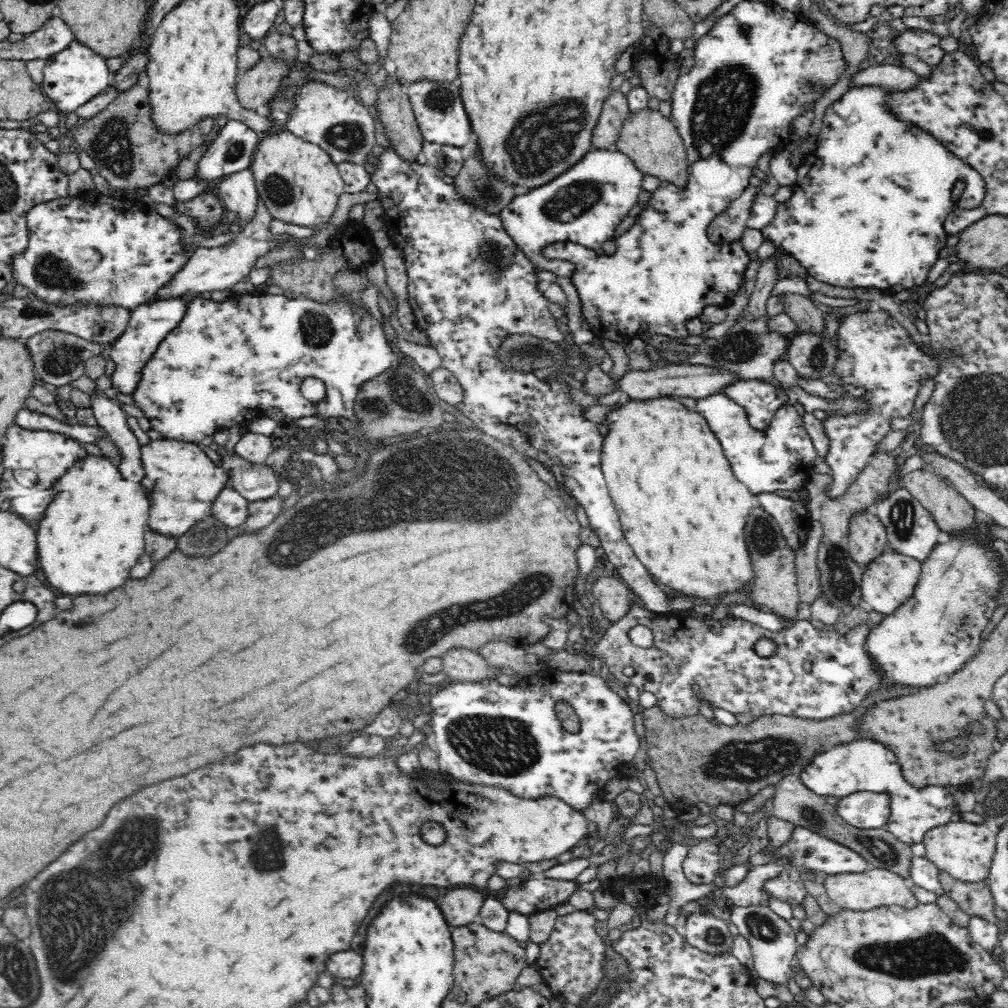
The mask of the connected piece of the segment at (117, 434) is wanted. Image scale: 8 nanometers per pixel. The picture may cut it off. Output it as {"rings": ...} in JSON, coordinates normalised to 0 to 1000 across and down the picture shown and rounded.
{"rings":[[[93,387],[89,391],[89,405],[96,422],[107,429],[107,433],[119,446],[119,458],[116,465],[125,476],[137,478],[143,472],[141,466],[140,442],[135,432],[127,424],[126,411],[119,405],[115,395],[109,395],[103,387]]]}

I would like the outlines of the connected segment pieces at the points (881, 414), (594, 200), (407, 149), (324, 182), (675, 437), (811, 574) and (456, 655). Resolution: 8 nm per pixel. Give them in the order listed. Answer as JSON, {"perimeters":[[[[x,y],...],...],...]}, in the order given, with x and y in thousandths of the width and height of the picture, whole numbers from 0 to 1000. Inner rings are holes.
{"perimeters":[[[[866,306],[857,310],[847,311],[837,313],[830,323],[829,331],[830,355],[829,363],[827,363],[827,373],[831,373],[835,377],[835,381],[823,380],[823,384],[830,389],[836,389],[837,393],[841,393],[835,385],[836,381],[849,382],[856,384],[861,393],[866,394],[865,397],[858,397],[864,401],[864,409],[861,412],[846,412],[843,414],[835,414],[822,411],[821,415],[816,418],[817,429],[823,437],[823,444],[818,457],[823,463],[825,476],[818,482],[818,491],[831,497],[835,494],[841,482],[851,474],[851,471],[858,466],[858,463],[864,458],[865,452],[870,448],[869,442],[884,428],[883,417],[885,415],[900,415],[908,405],[907,396],[911,391],[911,378],[915,375],[926,375],[930,368],[930,359],[924,353],[922,342],[919,340],[916,344],[911,343],[905,336],[903,330],[891,320],[877,307]]],[[[587,147],[575,161],[572,161],[567,169],[554,175],[550,181],[546,181],[534,188],[528,188],[520,194],[514,194],[506,202],[502,202],[498,206],[498,222],[510,240],[513,240],[514,244],[517,244],[518,248],[529,257],[534,268],[545,268],[553,274],[565,276],[567,272],[567,261],[565,259],[542,255],[538,253],[538,250],[546,243],[563,240],[595,249],[601,238],[609,239],[611,224],[633,202],[633,194],[638,189],[639,175],[640,173],[633,168],[629,160],[611,147]]],[[[385,73],[382,82],[375,87],[372,102],[382,135],[391,144],[391,149],[407,160],[417,160],[420,135],[403,92],[403,84],[395,79],[393,73]]],[[[274,125],[258,133],[247,167],[253,177],[255,192],[262,197],[266,217],[312,226],[321,224],[342,188],[334,163],[324,150],[282,126]]],[[[663,393],[643,398],[625,397],[621,402],[605,410],[598,418],[603,422],[604,429],[598,440],[596,465],[613,509],[619,534],[633,556],[641,562],[642,567],[653,575],[652,579],[661,581],[671,591],[687,591],[694,595],[708,595],[716,589],[728,589],[728,587],[734,587],[734,583],[740,583],[740,579],[748,575],[748,564],[743,542],[738,538],[738,520],[741,518],[744,505],[750,501],[750,492],[726,470],[724,459],[718,453],[716,443],[701,420],[692,411],[688,411],[688,408],[681,407],[676,399],[673,397],[669,399],[668,394]]],[[[805,517],[804,526],[796,549],[791,550],[789,564],[794,597],[805,599],[813,589],[813,567],[811,563],[811,548],[816,530],[815,519]]],[[[454,642],[443,645],[437,653],[444,675],[476,677],[485,673],[487,661],[475,646]]]]}

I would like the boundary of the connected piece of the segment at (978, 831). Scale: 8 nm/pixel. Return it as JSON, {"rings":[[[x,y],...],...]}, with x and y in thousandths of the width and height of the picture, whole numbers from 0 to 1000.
{"rings":[[[951,812],[921,822],[915,830],[914,836],[918,839],[918,850],[925,854],[933,865],[940,866],[954,875],[974,875],[980,871],[983,853],[986,847],[989,827],[976,817],[967,817],[954,814]]]}

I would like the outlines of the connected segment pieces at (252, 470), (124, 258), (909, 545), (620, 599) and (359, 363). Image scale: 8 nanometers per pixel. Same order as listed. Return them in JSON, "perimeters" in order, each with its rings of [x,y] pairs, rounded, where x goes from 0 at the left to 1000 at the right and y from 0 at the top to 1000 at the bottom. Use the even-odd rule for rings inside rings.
{"perimeters":[[[[218,442],[216,451],[220,463],[225,466],[228,480],[246,498],[272,492],[275,489],[274,469],[266,461],[250,460],[234,448],[226,448]]],[[[68,194],[43,200],[38,204],[34,204],[33,207],[30,207],[30,210],[27,212],[27,225],[30,238],[28,238],[28,246],[14,256],[14,278],[16,278],[18,282],[26,284],[30,290],[34,291],[39,297],[42,297],[42,299],[51,301],[113,301],[132,308],[137,303],[146,302],[149,298],[153,299],[156,288],[162,282],[168,281],[169,276],[183,264],[188,252],[191,251],[191,248],[194,246],[194,244],[192,244],[189,248],[185,249],[185,247],[181,245],[181,238],[179,237],[181,236],[181,230],[177,222],[171,218],[161,216],[155,209],[143,210],[136,206],[131,209],[124,208],[120,205],[119,199],[112,200],[103,194],[98,194],[93,200],[91,200],[89,196],[87,196],[87,198],[79,197],[78,194]],[[85,246],[92,246],[96,250],[99,250],[100,257],[97,260],[93,260],[85,257],[85,254],[82,256],[79,252],[81,252],[81,248],[85,248]]],[[[897,481],[883,484],[883,488],[867,500],[867,508],[874,514],[880,525],[880,540],[883,540],[895,550],[916,557],[931,538],[934,525],[925,513],[925,509]]],[[[595,571],[589,575],[585,587],[591,593],[592,608],[607,618],[621,611],[624,606],[625,584],[613,574]]],[[[233,292],[230,296],[222,300],[213,300],[211,297],[202,297],[199,295],[191,296],[185,303],[183,312],[177,320],[157,342],[153,353],[142,365],[141,375],[137,386],[131,393],[133,402],[140,406],[144,411],[144,423],[161,431],[162,435],[175,436],[178,438],[189,438],[197,440],[204,433],[212,431],[217,425],[228,425],[233,421],[247,419],[253,414],[263,413],[266,406],[278,406],[285,415],[294,417],[296,415],[305,415],[308,413],[318,414],[319,416],[343,415],[351,419],[353,414],[350,411],[350,401],[353,397],[353,391],[357,389],[357,380],[365,377],[368,373],[378,370],[381,366],[394,362],[399,352],[391,351],[388,348],[389,341],[385,337],[379,322],[367,312],[356,312],[352,308],[348,308],[346,303],[340,300],[331,300],[329,303],[317,302],[310,300],[303,295],[286,296],[283,293],[257,293],[250,294],[248,292]],[[304,375],[315,375],[321,378],[323,384],[323,392],[321,397],[315,399],[313,403],[310,399],[302,396],[302,392],[298,390],[298,383]]]]}

